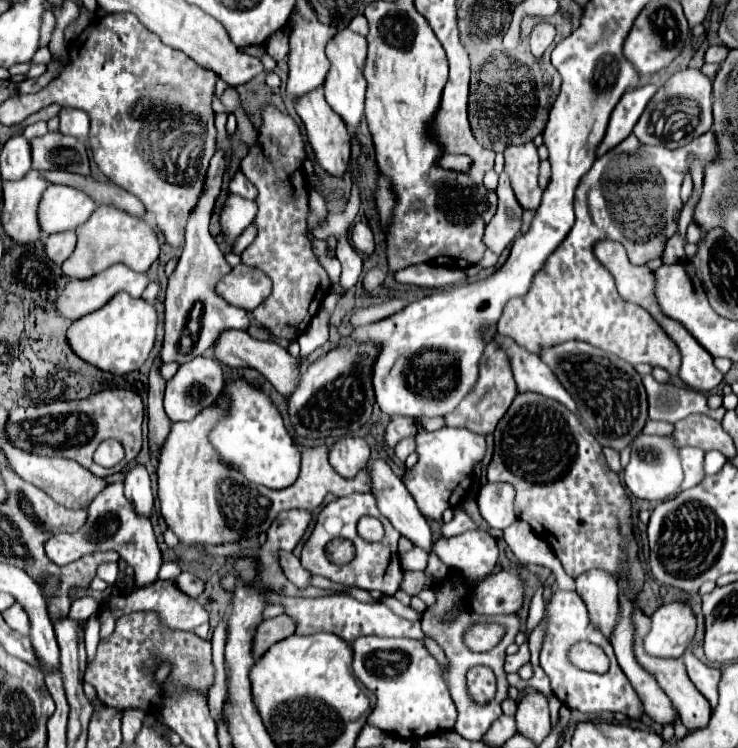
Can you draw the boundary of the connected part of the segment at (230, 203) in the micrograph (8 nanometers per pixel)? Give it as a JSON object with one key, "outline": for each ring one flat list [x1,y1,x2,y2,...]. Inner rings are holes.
{"outline":[[228,192,226,204,220,210,220,228,224,240,230,246,234,246,236,238,252,224,254,216,256,216,256,202]]}

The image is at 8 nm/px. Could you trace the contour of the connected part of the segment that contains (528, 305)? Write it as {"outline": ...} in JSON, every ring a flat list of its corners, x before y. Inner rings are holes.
{"outline":[[710,130,702,138,696,138,692,144,676,148,676,150,668,150,664,146,646,146,634,134,630,134,616,148,612,148,604,156,596,158,594,166,580,180,580,184,576,188,574,202,576,219,572,230,562,240,562,244,548,256,544,266,534,274,530,290,522,298,510,298,510,302,504,306,504,312,498,320,498,332,508,338,514,338,520,346,524,346,526,350,530,350,534,354,540,354,540,348,556,346,566,340,582,340,582,342,588,342,596,348,616,354,618,358,626,360,632,366,636,366,636,364,660,366,668,374,676,376,680,370,678,346,674,342,670,342,668,334,658,326,658,322,650,314,646,314,646,310,642,306,626,302,616,292,612,274,594,256,594,244,600,240,620,242,626,248,632,264,646,264,654,258,660,258,668,238,672,238,676,234,678,216,682,210,680,186,684,180,684,172,688,170,688,164,686,164,688,152,698,154,698,160,702,166,708,160,714,160,716,158,714,132]]}

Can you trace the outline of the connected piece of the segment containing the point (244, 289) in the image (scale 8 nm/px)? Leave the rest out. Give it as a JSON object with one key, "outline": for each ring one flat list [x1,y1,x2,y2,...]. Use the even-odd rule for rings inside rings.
{"outline":[[238,264,230,274,218,280,216,294,238,308,252,312,270,294,270,278,258,268]]}

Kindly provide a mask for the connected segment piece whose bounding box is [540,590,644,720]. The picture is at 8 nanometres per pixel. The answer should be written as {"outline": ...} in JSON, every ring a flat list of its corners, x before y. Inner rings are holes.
{"outline":[[556,590,552,594,552,600,546,606,546,616,548,616,548,632,546,632,542,654,540,654,540,664,542,664,544,672,548,674,548,678,552,682,554,696,564,706,568,706,570,710,578,710,582,714,590,714,590,712,622,712,628,718,640,720,644,716,642,702,640,702,638,694,634,692,634,688,630,686,628,678,622,674,622,670,620,670,620,666,618,666,618,662,614,658,614,650,612,650,610,642,606,638,602,638,602,634,594,626,590,626,586,606,578,598,578,594,576,592],[582,640,592,642,592,644,600,646,606,652,606,656,610,658,610,670,606,674,580,670,568,660,568,650,576,642,582,642]]}

